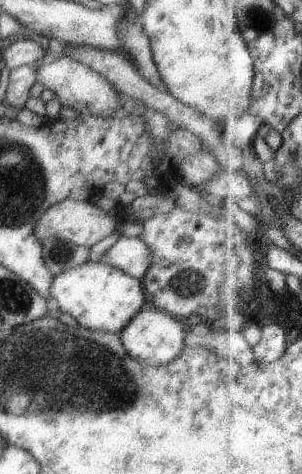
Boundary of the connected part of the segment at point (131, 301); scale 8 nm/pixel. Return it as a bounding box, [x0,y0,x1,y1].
[50,257,146,335]

